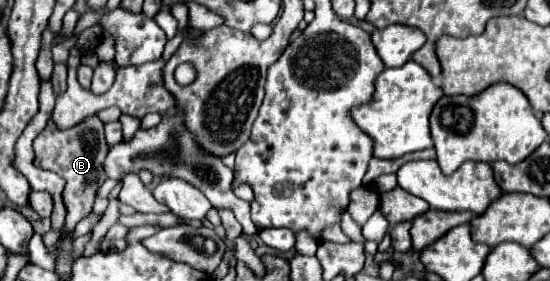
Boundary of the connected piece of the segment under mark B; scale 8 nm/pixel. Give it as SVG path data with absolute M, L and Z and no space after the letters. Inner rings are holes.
M92 114L84 118L80 124L68 130L58 130L52 120L48 120L46 128L36 136L34 140L34 152L36 152L36 166L42 166L44 170L58 172L66 180L66 188L62 192L64 204L66 204L66 222L64 222L64 232L72 234L76 224L92 212L98 188L104 184L106 170L104 170L104 160L108 152L108 144L104 138L104 122ZM90 134L90 142L88 142Z

